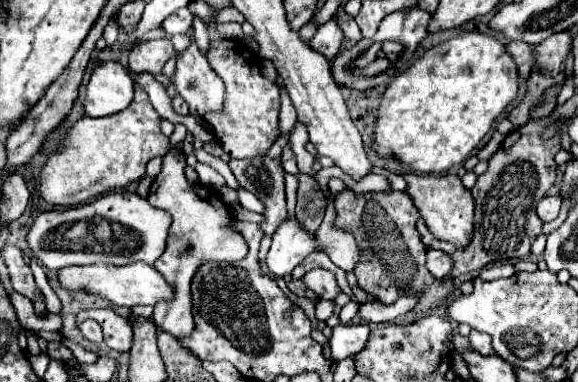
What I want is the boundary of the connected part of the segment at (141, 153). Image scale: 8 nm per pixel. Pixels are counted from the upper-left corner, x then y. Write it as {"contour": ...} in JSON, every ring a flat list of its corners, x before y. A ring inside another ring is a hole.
{"contour":[[135,86,135,100,119,114,105,118,81,118,67,132,59,152,55,152,41,170,41,196,53,206,77,206,89,198,123,188,145,176,145,166,155,156,165,156,171,150,169,138,159,128,159,114,149,102,149,96]]}

